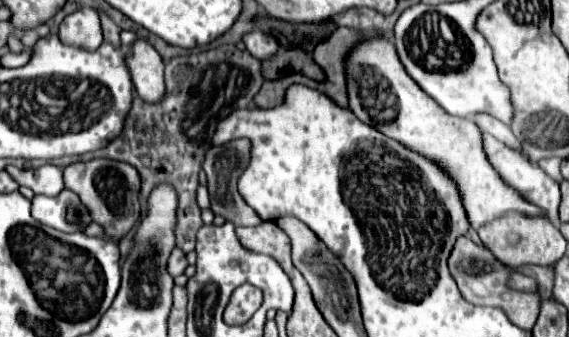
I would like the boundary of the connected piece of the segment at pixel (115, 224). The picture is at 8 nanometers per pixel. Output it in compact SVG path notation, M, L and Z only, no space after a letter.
M92 159L86 163L72 163L64 167L64 187L74 191L84 207L88 207L90 217L98 223L110 241L120 241L138 221L138 193L140 193L140 175L138 171L122 161L112 159Z

